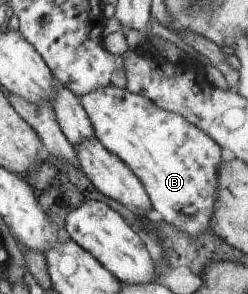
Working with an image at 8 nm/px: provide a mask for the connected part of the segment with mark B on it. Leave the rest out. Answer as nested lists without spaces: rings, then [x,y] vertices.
[[[113,84],[80,98],[95,138],[134,171],[163,221],[190,236],[202,236],[210,230],[221,162],[216,141],[184,116],[158,108],[154,101]]]

